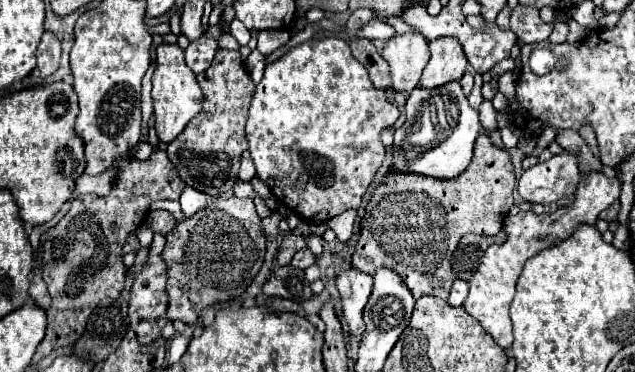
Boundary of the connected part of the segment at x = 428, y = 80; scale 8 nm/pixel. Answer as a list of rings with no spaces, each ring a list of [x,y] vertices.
[[[452,37],[434,39],[430,41],[430,53],[432,59],[426,65],[418,87],[434,89],[444,83],[458,81],[468,69],[468,61],[466,55],[462,53],[462,47],[458,45],[458,39]]]

